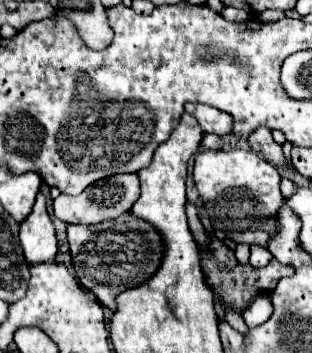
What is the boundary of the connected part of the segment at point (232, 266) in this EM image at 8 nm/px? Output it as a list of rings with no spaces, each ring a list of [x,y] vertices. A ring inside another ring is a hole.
[[[213,238],[211,240],[211,246],[209,246],[209,254],[201,254],[201,268],[203,268],[203,274],[205,274],[205,280],[211,288],[215,288],[219,292],[219,298],[223,302],[223,308],[231,306],[235,310],[243,310],[247,306],[247,302],[257,296],[257,294],[265,294],[267,290],[273,290],[277,286],[277,282],[283,278],[283,276],[293,276],[293,268],[291,266],[285,266],[281,262],[277,262],[275,258],[265,266],[265,268],[251,268],[251,266],[241,266],[237,260],[235,260],[235,254],[233,250],[229,250],[221,240]]]

